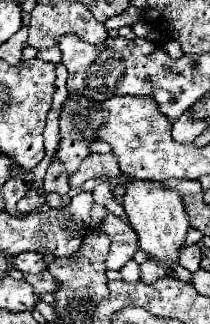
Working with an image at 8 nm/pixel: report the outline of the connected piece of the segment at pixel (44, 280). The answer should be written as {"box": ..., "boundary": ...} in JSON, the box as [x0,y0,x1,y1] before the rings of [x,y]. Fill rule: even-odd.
{"box":[24,271,56,295],"boundary":[[[46,271],[46,273],[38,273],[38,275],[24,275],[24,281],[30,283],[34,287],[34,291],[38,295],[44,295],[44,293],[52,293],[56,289],[56,281],[52,281],[52,275]]]}

